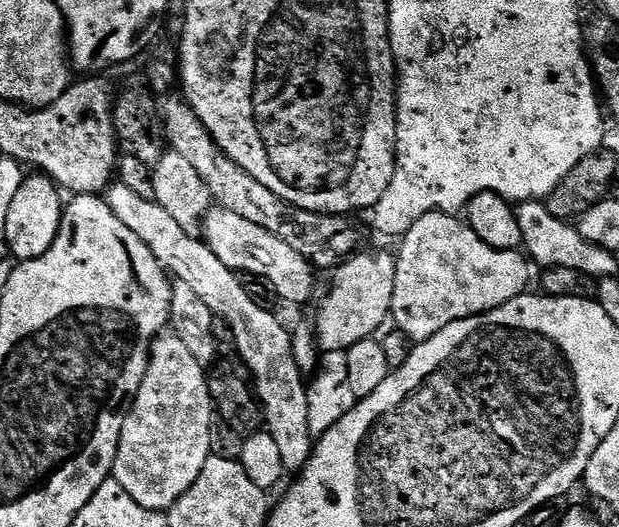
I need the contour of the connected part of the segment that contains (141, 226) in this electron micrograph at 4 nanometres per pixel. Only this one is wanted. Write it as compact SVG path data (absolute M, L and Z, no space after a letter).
M120 182L107 188L105 198L117 221L121 221L125 229L133 229L133 233L137 233L137 237L149 245L149 253L153 253L163 270L178 282L190 285L216 318L230 328L232 342L251 371L251 383L261 406L266 432L273 437L273 441L277 441L284 468L292 473L302 471L311 459L313 437L308 425L308 386L293 357L292 332L289 329L287 331L272 310L267 311L254 304L245 292L240 276L223 265L204 240L185 233L185 229L181 229L181 225L177 225L177 221L173 221L173 217L169 217L169 213L165 213L159 203L133 193L133 189Z

